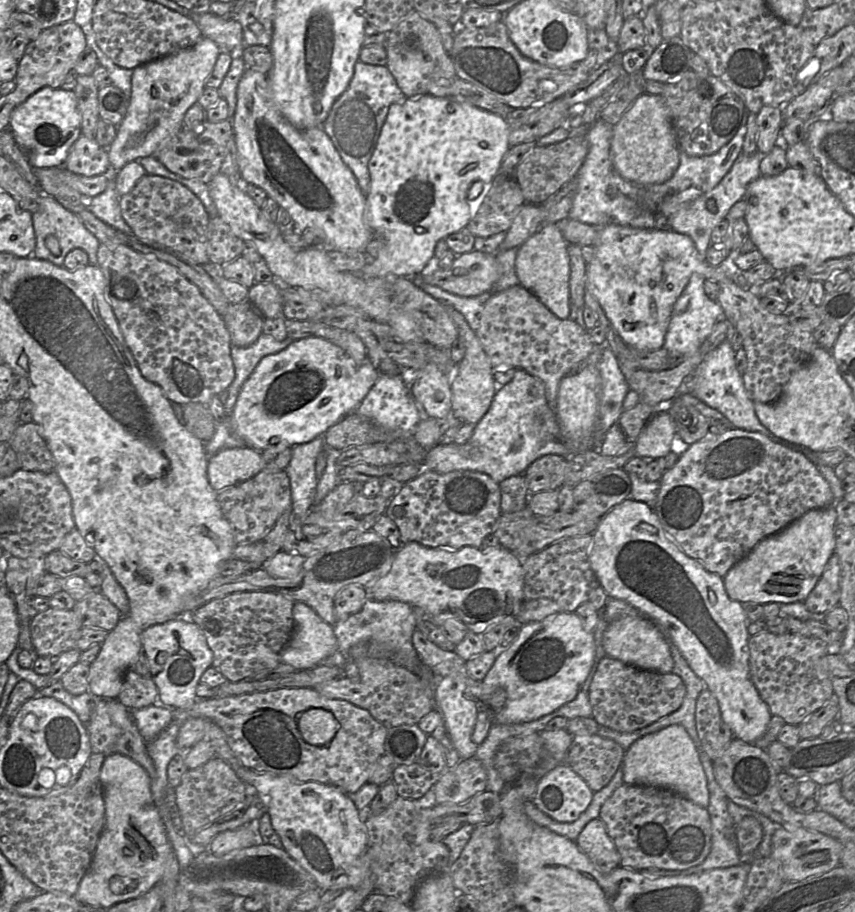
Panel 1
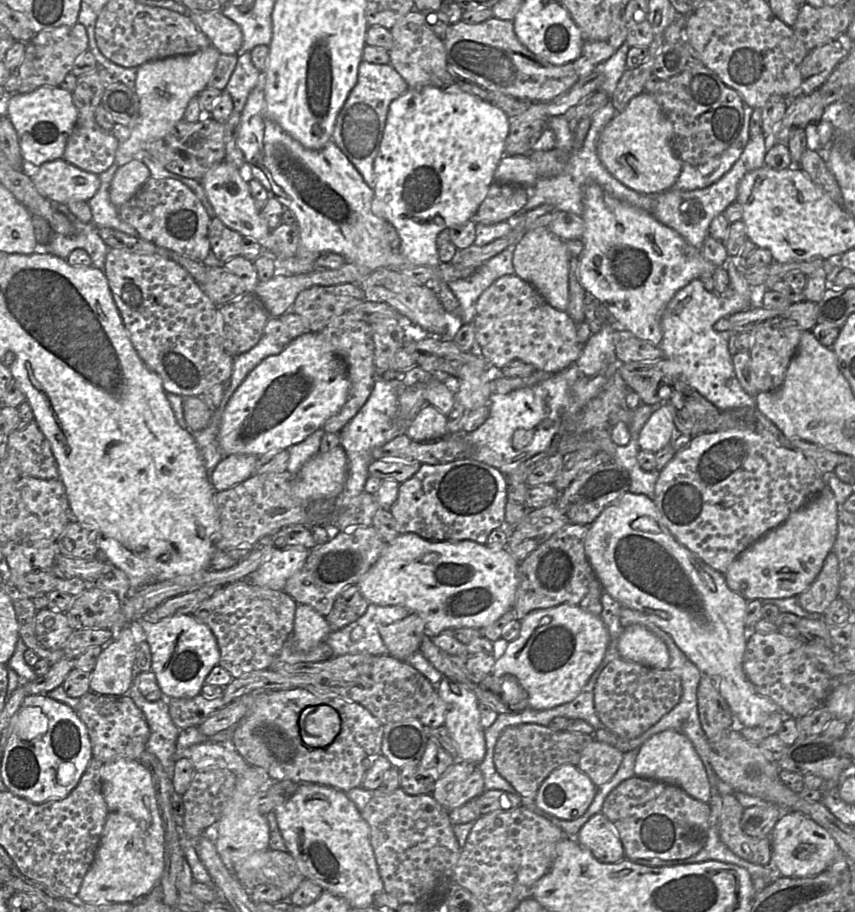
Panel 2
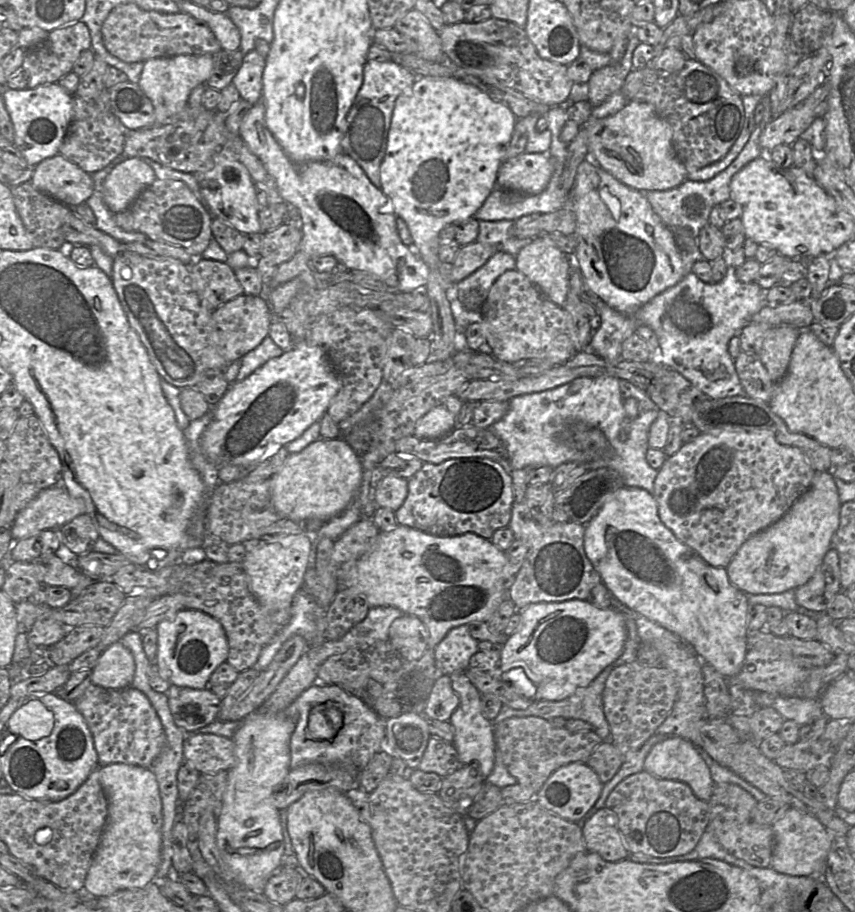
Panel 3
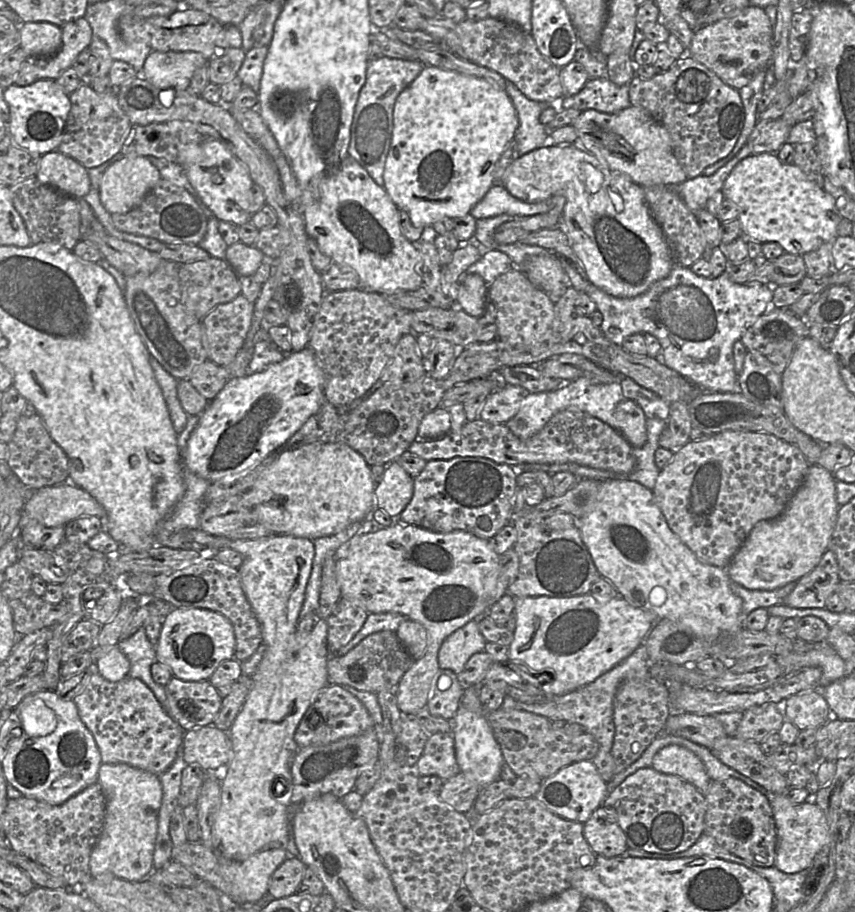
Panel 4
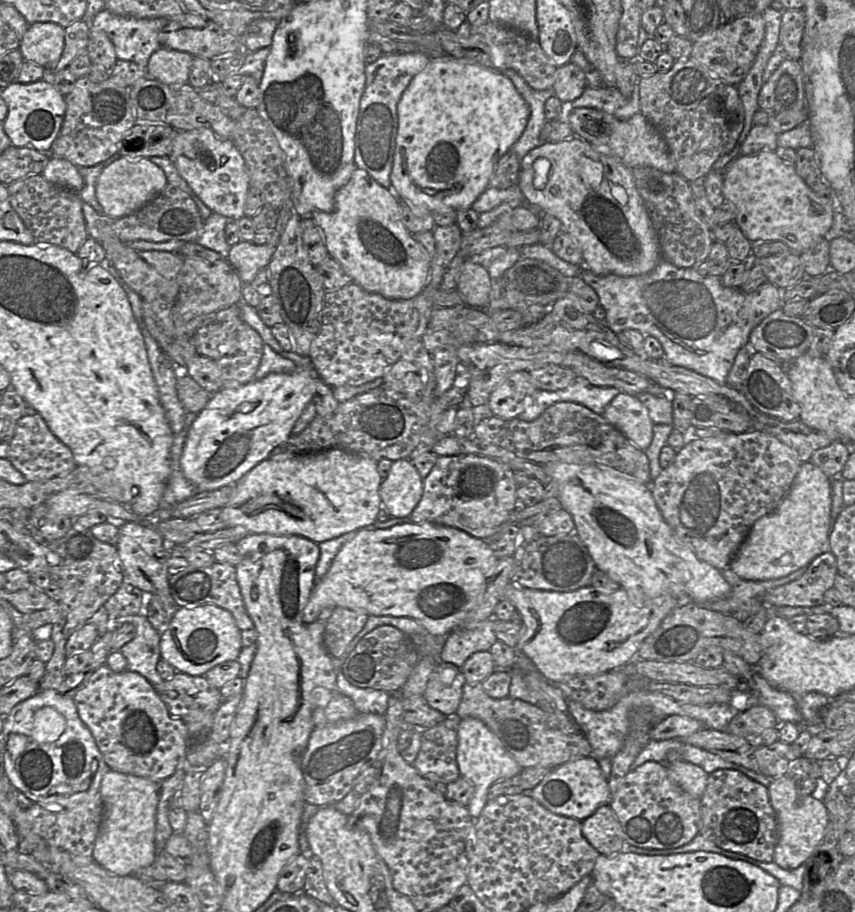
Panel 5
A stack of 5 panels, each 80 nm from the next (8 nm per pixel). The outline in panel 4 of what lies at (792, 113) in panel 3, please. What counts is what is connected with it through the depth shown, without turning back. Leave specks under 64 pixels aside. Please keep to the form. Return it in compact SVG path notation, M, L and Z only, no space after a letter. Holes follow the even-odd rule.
M780 118L771 121L758 121L745 145L749 145L752 154L776 153L786 142L791 127Z

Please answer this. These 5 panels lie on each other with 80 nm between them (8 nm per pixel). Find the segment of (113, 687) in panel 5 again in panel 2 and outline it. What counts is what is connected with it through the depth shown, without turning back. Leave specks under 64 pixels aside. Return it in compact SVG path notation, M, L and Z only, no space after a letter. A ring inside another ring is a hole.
M88 691L79 698L77 714L87 727L93 758L103 763L118 759L140 760L147 749L150 729L142 711L129 694L115 696Z

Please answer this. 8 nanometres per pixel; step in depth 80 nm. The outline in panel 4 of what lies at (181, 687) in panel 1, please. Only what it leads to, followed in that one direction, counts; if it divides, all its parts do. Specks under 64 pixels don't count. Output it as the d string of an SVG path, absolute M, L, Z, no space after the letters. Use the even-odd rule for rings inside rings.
M175 607L163 622L156 656L176 678L207 681L221 662L233 659L235 644L233 625L223 614L205 608Z

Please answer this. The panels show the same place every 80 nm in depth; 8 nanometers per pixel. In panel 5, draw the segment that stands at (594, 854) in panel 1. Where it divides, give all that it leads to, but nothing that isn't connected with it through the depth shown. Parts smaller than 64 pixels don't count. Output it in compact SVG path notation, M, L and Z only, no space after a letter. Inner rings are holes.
M609 804L582 821L582 833L600 855L618 853L624 846L621 824Z

